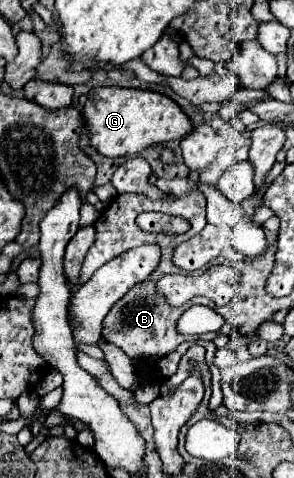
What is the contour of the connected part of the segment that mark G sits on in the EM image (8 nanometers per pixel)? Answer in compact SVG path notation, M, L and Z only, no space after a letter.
M94 88L82 108L84 128L90 134L90 146L106 156L132 156L140 154L150 146L162 146L170 140L182 140L194 126L182 108L164 94L150 90L130 90L130 88Z

